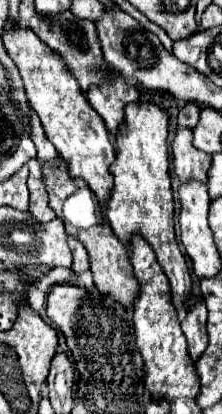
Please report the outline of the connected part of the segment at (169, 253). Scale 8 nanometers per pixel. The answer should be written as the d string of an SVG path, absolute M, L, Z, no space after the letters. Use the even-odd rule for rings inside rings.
M152 102L126 106L124 130L116 138L116 160L112 164L114 190L106 204L106 218L116 238L130 246L134 234L140 234L156 252L156 258L170 280L172 304L178 308L188 302L192 280L186 258L182 256L174 234L174 198L170 177L168 146L168 116Z

